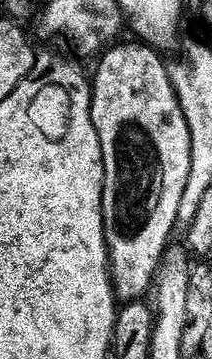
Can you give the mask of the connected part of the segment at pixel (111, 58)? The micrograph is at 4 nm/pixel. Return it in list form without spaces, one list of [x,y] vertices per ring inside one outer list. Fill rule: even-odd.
[[[122,43],[114,44],[112,47],[104,50],[96,58],[95,64],[97,64],[97,70],[91,73],[91,92],[89,94],[89,106],[91,107],[91,119],[95,123],[95,131],[99,135],[99,143],[101,144],[101,154],[103,155],[103,183],[101,184],[101,214],[103,215],[103,227],[105,228],[105,246],[109,252],[109,275],[113,279],[113,295],[117,298],[118,302],[124,303],[127,301],[136,301],[146,296],[145,292],[150,292],[151,286],[155,281],[155,274],[157,272],[157,266],[161,264],[161,255],[165,252],[167,246],[170,244],[171,238],[169,238],[169,232],[175,229],[177,225],[177,212],[179,211],[179,199],[183,199],[183,187],[187,187],[187,171],[191,167],[191,135],[189,134],[189,127],[187,125],[187,119],[185,113],[181,110],[181,103],[179,100],[178,90],[173,89],[173,81],[169,78],[169,73],[165,70],[165,65],[161,62],[162,54],[158,50],[144,44],[133,43],[137,45],[121,45]]]

